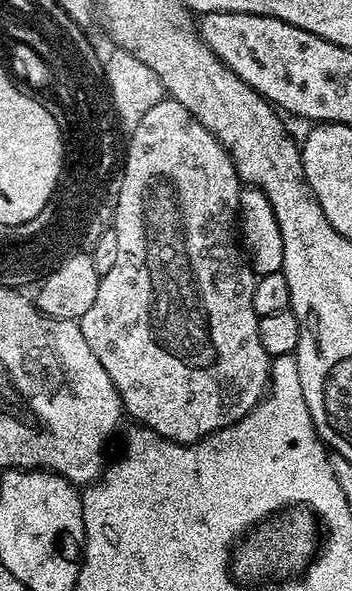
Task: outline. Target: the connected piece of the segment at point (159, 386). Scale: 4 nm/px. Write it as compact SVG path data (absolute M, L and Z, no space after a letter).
M163 98L155 106L151 106L151 110L147 110L147 114L139 118L139 124L128 138L130 140L129 149L125 152L125 173L120 173L119 176L121 189L118 190L112 222L112 228L119 238L119 251L115 266L111 266L111 270L101 276L95 302L91 302L87 314L80 318L81 333L83 338L87 338L87 346L91 346L95 358L99 358L103 370L107 370L107 378L111 378L121 399L124 415L128 419L130 416L138 425L147 427L168 440L174 440L177 444L193 444L204 436L218 432L220 428L230 428L243 419L264 398L269 382L271 357L267 350L263 350L263 342L259 342L259 317L255 314L253 301L257 276L249 267L249 261L239 243L237 203L241 197L243 182L237 176L229 151L218 142L215 134L211 134L211 130L207 130L203 122L194 120L187 106L171 98Z

